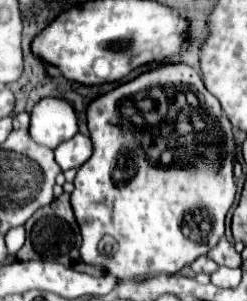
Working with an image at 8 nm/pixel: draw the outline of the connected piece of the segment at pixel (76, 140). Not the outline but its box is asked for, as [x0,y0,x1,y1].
[55,134,93,170]

